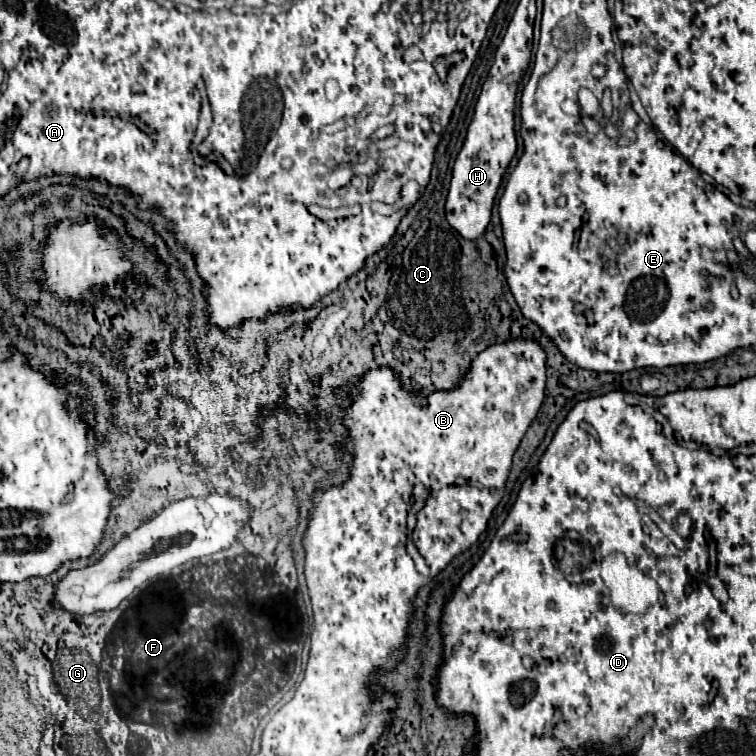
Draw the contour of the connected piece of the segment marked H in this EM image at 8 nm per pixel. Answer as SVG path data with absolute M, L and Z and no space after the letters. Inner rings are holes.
M496 49L496 61L478 97L472 125L468 127L466 141L454 163L452 185L446 199L446 219L464 239L478 239L486 231L492 215L494 197L502 183L502 175L516 153L516 135L514 135L516 91L518 83L528 71L528 65L530 65L530 49Z

